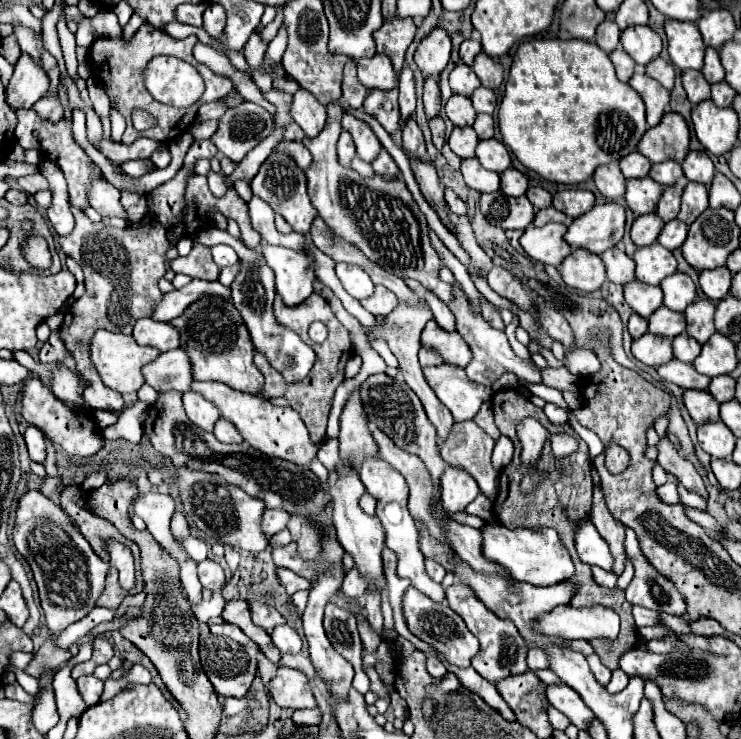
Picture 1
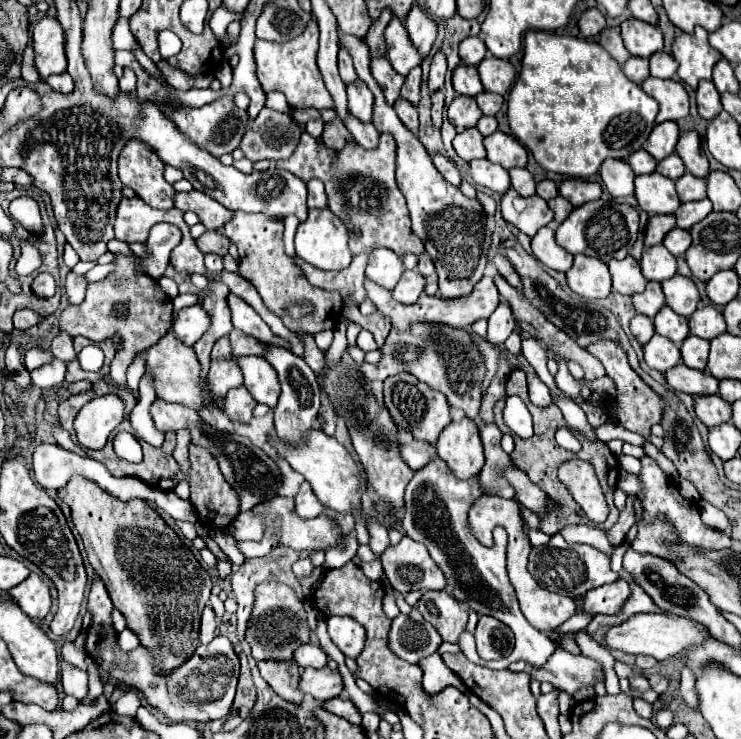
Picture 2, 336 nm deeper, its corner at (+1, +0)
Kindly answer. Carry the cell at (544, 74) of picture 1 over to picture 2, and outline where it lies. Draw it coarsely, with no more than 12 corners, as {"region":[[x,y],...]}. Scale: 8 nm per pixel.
{"region":[[525,34],[509,126],[575,178],[627,160],[659,104],[597,44]]}

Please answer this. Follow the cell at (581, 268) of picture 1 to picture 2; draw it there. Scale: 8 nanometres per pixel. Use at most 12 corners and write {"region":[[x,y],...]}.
{"region":[[579,254],[567,284],[583,298],[607,298],[605,262]]}

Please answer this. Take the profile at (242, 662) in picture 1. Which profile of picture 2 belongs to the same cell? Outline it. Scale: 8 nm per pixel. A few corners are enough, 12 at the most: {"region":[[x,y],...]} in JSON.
{"region":[[95,576],[85,650],[169,722],[211,722],[233,704],[227,636],[161,674],[141,644],[123,652]]}

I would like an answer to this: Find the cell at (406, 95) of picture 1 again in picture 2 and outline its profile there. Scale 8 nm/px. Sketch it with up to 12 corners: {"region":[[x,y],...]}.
{"region":[[415,4],[405,28],[427,56],[437,38],[437,22]]}

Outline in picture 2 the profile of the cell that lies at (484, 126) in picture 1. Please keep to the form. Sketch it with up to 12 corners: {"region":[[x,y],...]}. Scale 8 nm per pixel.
{"region":[[483,116],[477,130],[489,136],[497,130],[493,116]]}

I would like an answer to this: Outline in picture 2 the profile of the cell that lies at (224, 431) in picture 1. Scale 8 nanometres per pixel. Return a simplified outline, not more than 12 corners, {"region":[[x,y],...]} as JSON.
{"region":[[245,386],[225,396],[225,414],[247,424],[257,402]]}

